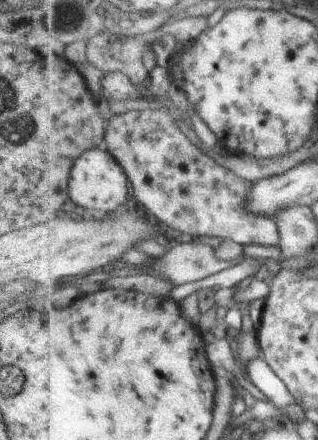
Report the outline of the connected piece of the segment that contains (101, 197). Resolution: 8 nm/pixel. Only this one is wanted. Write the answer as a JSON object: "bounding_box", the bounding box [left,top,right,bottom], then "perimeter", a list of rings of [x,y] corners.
{"bounding_box":[66,149,129,214],"perimeter":[[[87,149],[73,164],[72,180],[66,191],[74,209],[87,213],[89,209],[111,214],[128,204],[129,178],[124,166],[107,150]]]}

